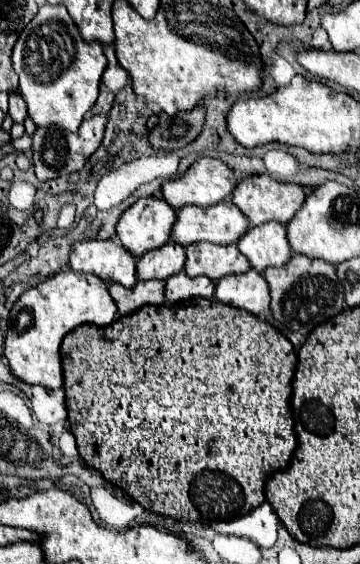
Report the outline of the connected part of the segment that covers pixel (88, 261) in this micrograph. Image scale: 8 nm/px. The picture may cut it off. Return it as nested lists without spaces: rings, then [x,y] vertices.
[[[114,239],[78,241],[70,249],[72,271],[94,273],[106,283],[120,283],[132,287],[136,283],[136,259]]]

